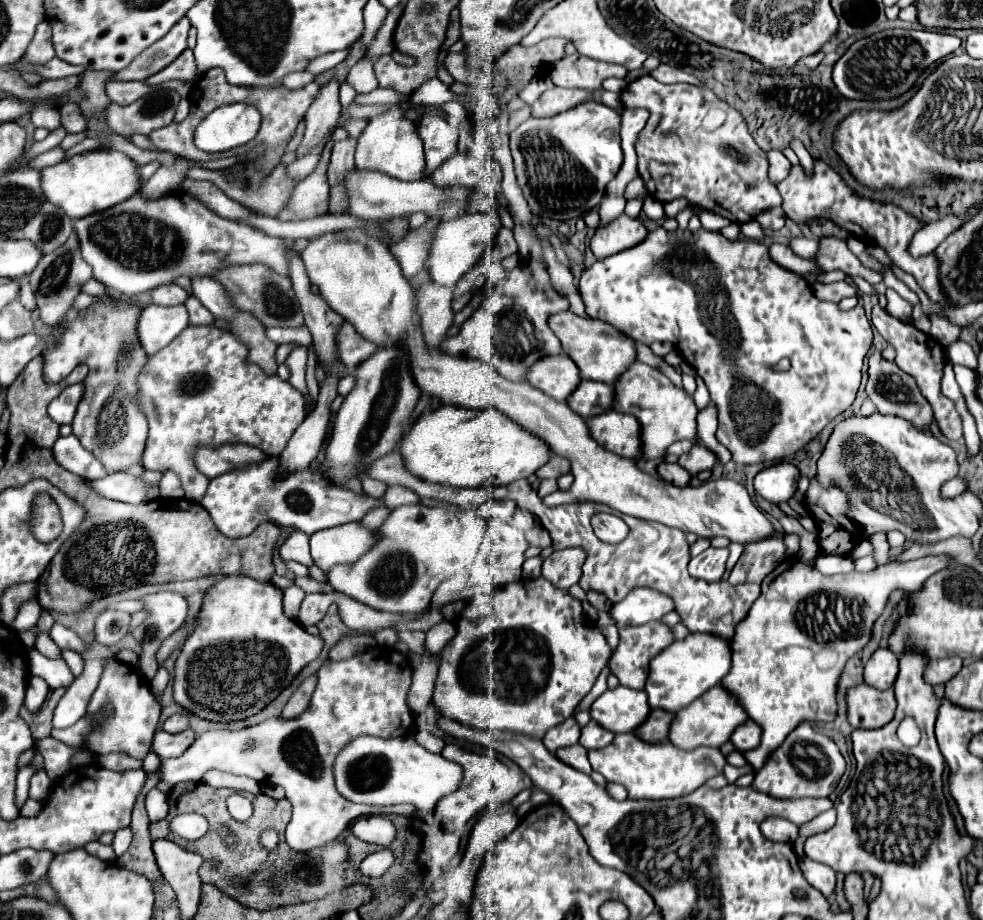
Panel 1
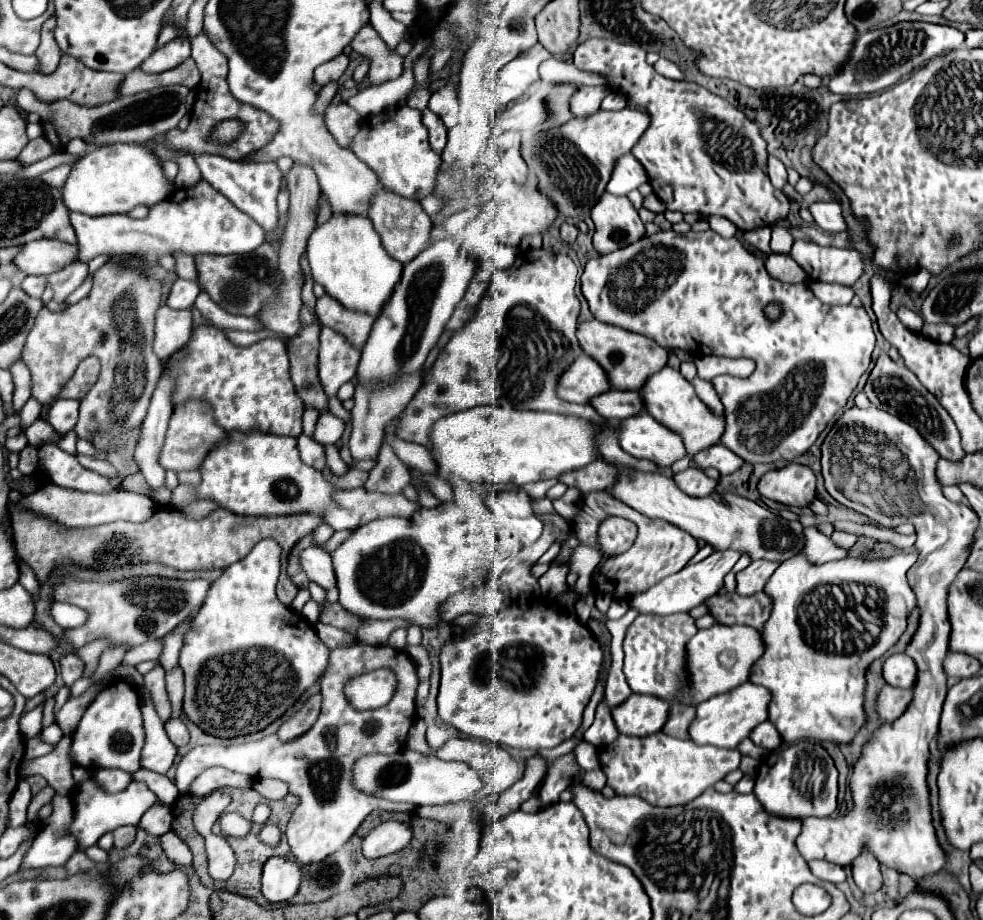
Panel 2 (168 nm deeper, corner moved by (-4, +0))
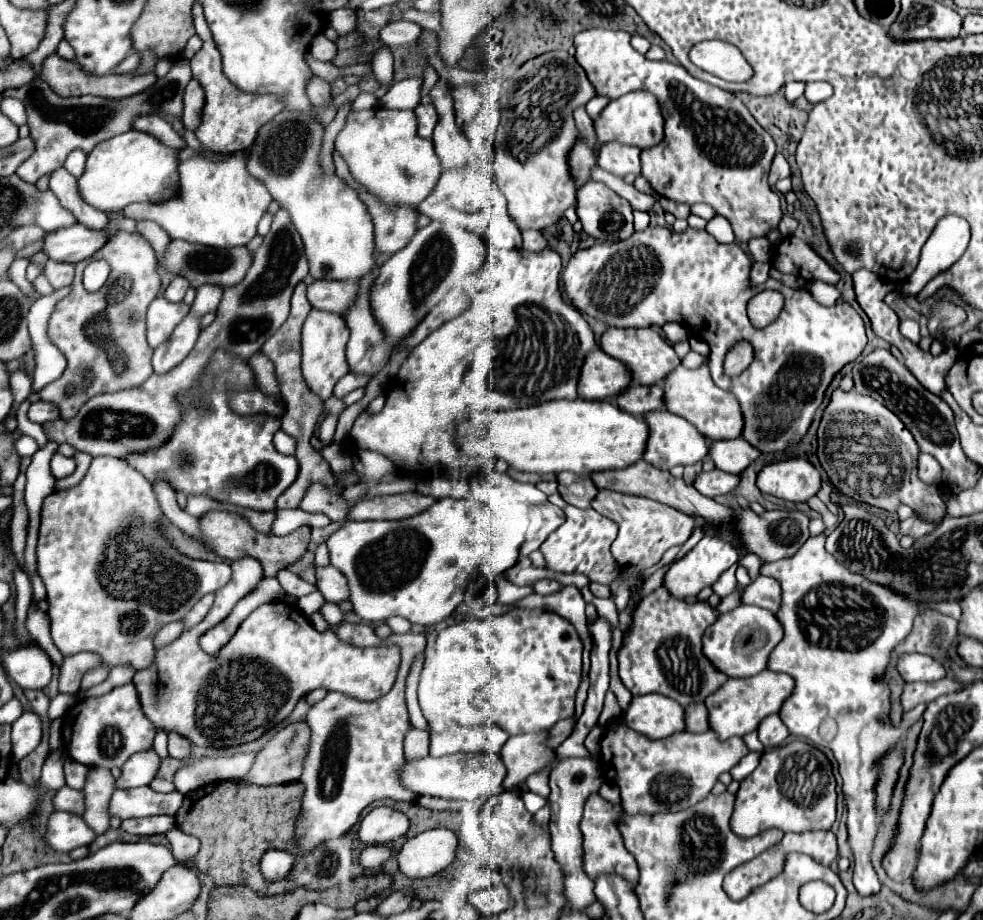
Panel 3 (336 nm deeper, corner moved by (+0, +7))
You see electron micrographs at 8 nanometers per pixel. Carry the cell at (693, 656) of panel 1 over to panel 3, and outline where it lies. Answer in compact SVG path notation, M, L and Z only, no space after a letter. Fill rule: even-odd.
M740 605L728 613L722 613L714 625L704 633L704 655L730 677L752 677L768 667L768 657L772 649L782 641L784 629L774 613L756 607ZM742 629L744 629L744 649L742 649Z

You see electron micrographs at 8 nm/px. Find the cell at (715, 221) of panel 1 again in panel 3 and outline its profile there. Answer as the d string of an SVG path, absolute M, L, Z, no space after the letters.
M714 217L712 221L708 221L706 231L720 243L734 243L734 233L730 227L729 221L724 221L724 217Z

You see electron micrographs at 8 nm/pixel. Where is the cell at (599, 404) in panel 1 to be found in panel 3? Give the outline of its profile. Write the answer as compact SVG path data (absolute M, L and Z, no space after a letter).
M632 385L632 389L626 389L618 397L618 403L624 411L642 417L648 411L656 411L664 407L664 391L660 385L652 385L652 387Z

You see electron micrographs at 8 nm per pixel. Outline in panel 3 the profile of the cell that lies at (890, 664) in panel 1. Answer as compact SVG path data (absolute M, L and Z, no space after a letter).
M912 653L908 657L900 657L898 661L900 673L904 673L904 679L910 681L938 681L946 677L946 669L940 661L936 661L930 655Z

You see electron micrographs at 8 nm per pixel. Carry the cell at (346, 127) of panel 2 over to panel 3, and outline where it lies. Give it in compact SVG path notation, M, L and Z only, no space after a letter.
M312 75L308 85L306 85L306 97L312 101L312 105L316 107L326 107L332 101L332 93L330 93L330 85L328 81Z

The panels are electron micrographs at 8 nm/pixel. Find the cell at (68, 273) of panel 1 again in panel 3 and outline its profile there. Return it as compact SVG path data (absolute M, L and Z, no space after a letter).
M48 259L48 263L44 265L44 277L50 281L50 285L54 289L62 289L62 287L72 283L74 265L72 263L58 263L58 261Z

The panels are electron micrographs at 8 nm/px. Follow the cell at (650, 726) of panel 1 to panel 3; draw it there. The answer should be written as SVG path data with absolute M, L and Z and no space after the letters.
M700 703L700 705L688 705L686 713L688 713L688 731L692 731L692 733L704 733L704 731L710 729L708 709L706 709L704 703Z

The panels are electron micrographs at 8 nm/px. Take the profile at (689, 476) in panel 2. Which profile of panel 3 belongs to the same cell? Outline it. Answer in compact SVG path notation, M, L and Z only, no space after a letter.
M714 469L714 471L708 471L708 473L700 473L698 479L694 481L694 487L706 495L706 497L718 497L718 495L726 495L730 491L734 491L740 483L740 477L738 475L732 475L732 473L724 473L720 469Z

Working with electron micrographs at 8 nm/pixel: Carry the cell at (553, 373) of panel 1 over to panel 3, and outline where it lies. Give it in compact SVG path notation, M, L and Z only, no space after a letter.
M596 347L582 365L578 395L588 397L588 401L612 401L626 391L630 383L632 371L628 365Z

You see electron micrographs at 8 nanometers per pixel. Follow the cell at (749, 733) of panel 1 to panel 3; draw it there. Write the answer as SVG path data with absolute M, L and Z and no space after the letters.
M772 715L760 723L758 735L760 735L760 741L764 743L764 747L772 749L772 747L780 747L790 733L788 733L788 727L782 723L780 715Z

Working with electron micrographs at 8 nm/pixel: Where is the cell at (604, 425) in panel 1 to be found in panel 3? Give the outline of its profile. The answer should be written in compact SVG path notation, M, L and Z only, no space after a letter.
M660 409L656 413L648 413L644 415L644 419L650 425L650 437L648 437L648 449L644 453L644 459L652 465L656 465L658 469L672 469L676 465L694 465L698 461L704 461L704 457L710 451L710 443L708 439L694 427L690 425L686 419L682 419L680 415L674 415L666 409Z

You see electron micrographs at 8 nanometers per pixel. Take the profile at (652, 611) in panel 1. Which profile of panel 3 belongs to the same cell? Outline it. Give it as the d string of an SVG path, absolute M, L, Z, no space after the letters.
M706 533L698 545L694 545L682 559L678 559L666 573L664 577L664 585L668 587L668 591L674 595L674 597L696 597L700 593L700 589L704 587L710 587L728 567L732 567L734 563L738 561L738 551L728 543L724 541L722 537L718 535L710 535Z

